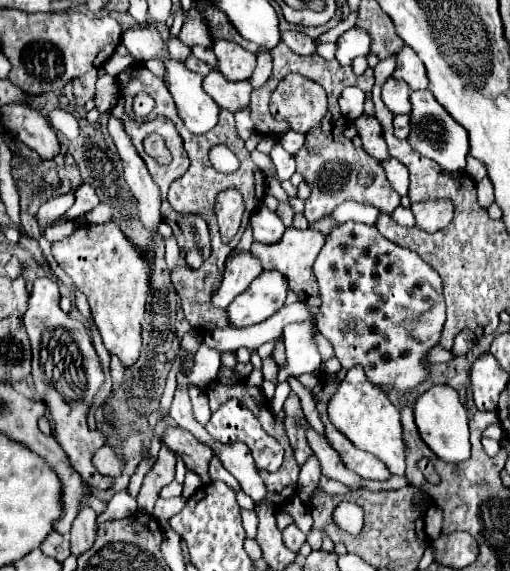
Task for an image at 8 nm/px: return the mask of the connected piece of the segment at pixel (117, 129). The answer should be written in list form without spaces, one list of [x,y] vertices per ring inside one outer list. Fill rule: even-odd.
[[[112,116],[108,118],[108,132],[116,144],[116,150],[120,154],[122,166],[124,166],[124,178],[130,186],[130,192],[138,200],[138,216],[142,224],[148,230],[156,230],[160,218],[160,192],[154,184],[150,172],[146,172],[144,160],[138,156],[130,136],[124,132],[124,124],[120,118]]]

